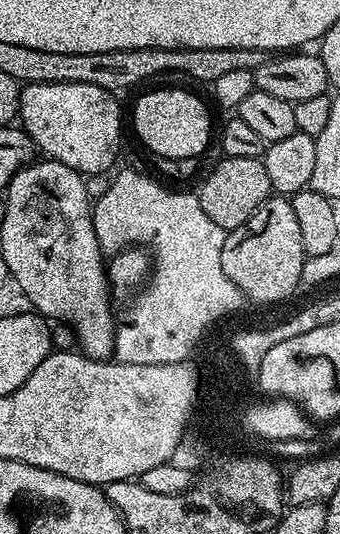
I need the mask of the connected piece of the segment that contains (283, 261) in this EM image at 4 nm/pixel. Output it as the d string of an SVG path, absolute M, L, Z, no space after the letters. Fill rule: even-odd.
M270 196L239 228L224 235L225 243L220 243L221 267L223 272L241 289L242 295L253 302L281 302L293 294L296 286L302 285L301 273L307 257L303 248L302 233L299 232L298 217L290 199L285 196Z

